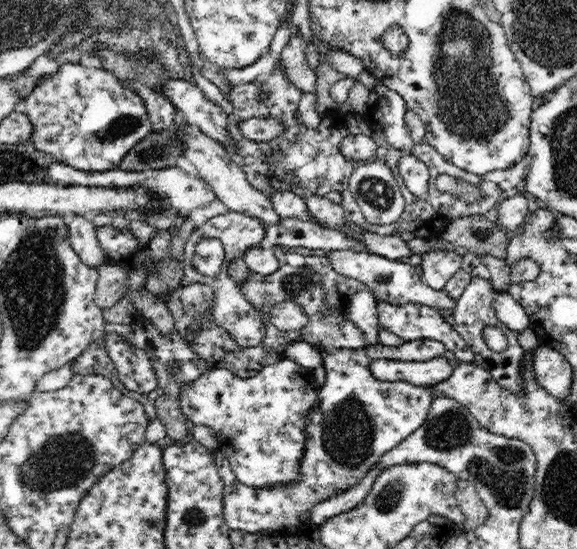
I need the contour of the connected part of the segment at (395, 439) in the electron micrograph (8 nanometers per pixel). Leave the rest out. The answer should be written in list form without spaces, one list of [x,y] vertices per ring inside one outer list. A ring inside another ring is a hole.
[[[419,339],[406,342],[399,347],[378,345],[355,350],[335,348],[323,352],[323,355],[324,363],[322,366],[325,367],[327,375],[325,376],[324,385],[320,387],[320,395],[318,396],[320,401],[312,414],[308,416],[308,423],[305,423],[305,436],[307,436],[307,439],[305,439],[305,459],[297,482],[285,486],[267,487],[267,489],[262,489],[262,487],[250,488],[238,482],[223,451],[220,449],[212,451],[212,458],[224,483],[223,519],[230,529],[257,533],[273,531],[281,527],[299,527],[301,522],[305,522],[305,525],[307,525],[307,520],[311,523],[310,511],[316,503],[349,489],[365,477],[367,471],[375,469],[384,453],[391,451],[399,443],[404,442],[409,435],[425,423],[429,407],[431,407],[433,399],[437,398],[435,391],[433,391],[435,385],[431,385],[431,387],[421,387],[419,385],[417,387],[406,381],[381,381],[375,379],[369,370],[371,363],[377,359],[413,362],[431,361],[431,359],[448,355],[448,350],[443,343],[431,339]]]

